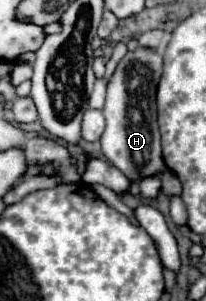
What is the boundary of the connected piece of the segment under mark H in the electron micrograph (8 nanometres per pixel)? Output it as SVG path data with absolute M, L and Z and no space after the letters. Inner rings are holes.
M137 48L135 52L127 52L125 58L119 62L113 78L107 82L107 100L105 100L105 132L101 136L101 150L105 158L119 168L129 180L143 180L167 170L163 156L161 156L161 140L159 140L159 126L157 126L157 106L155 106L155 92L161 78L161 56L155 54L151 48Z

